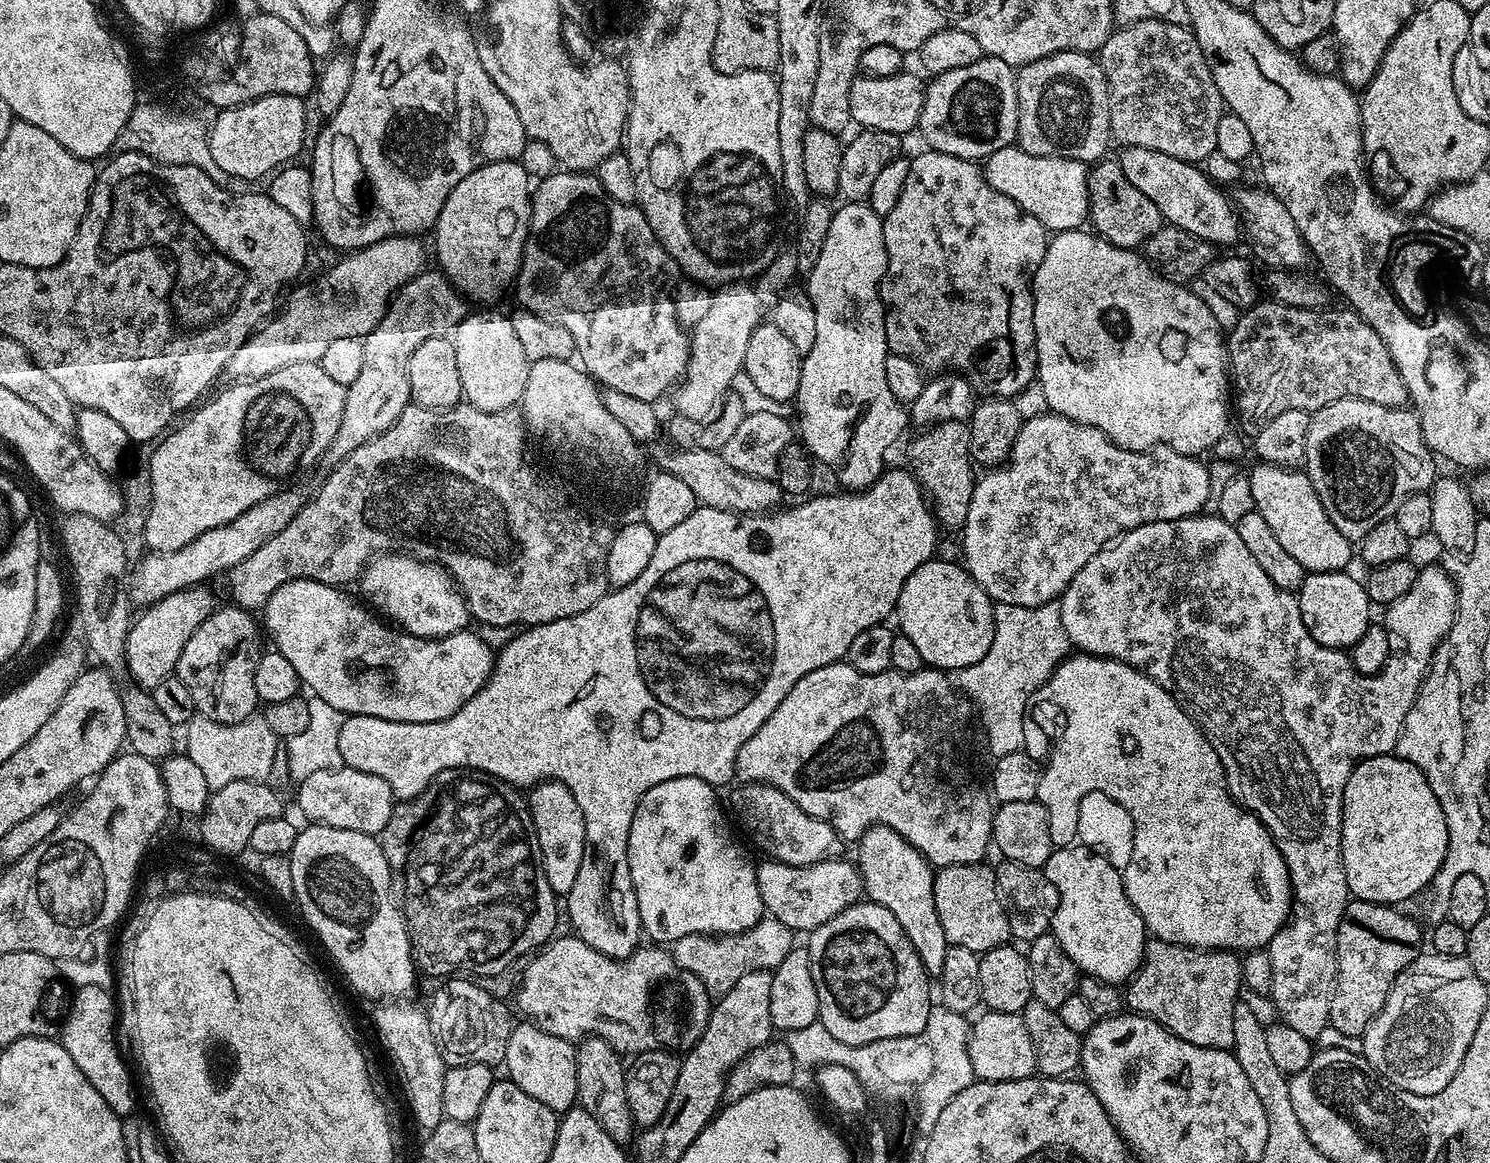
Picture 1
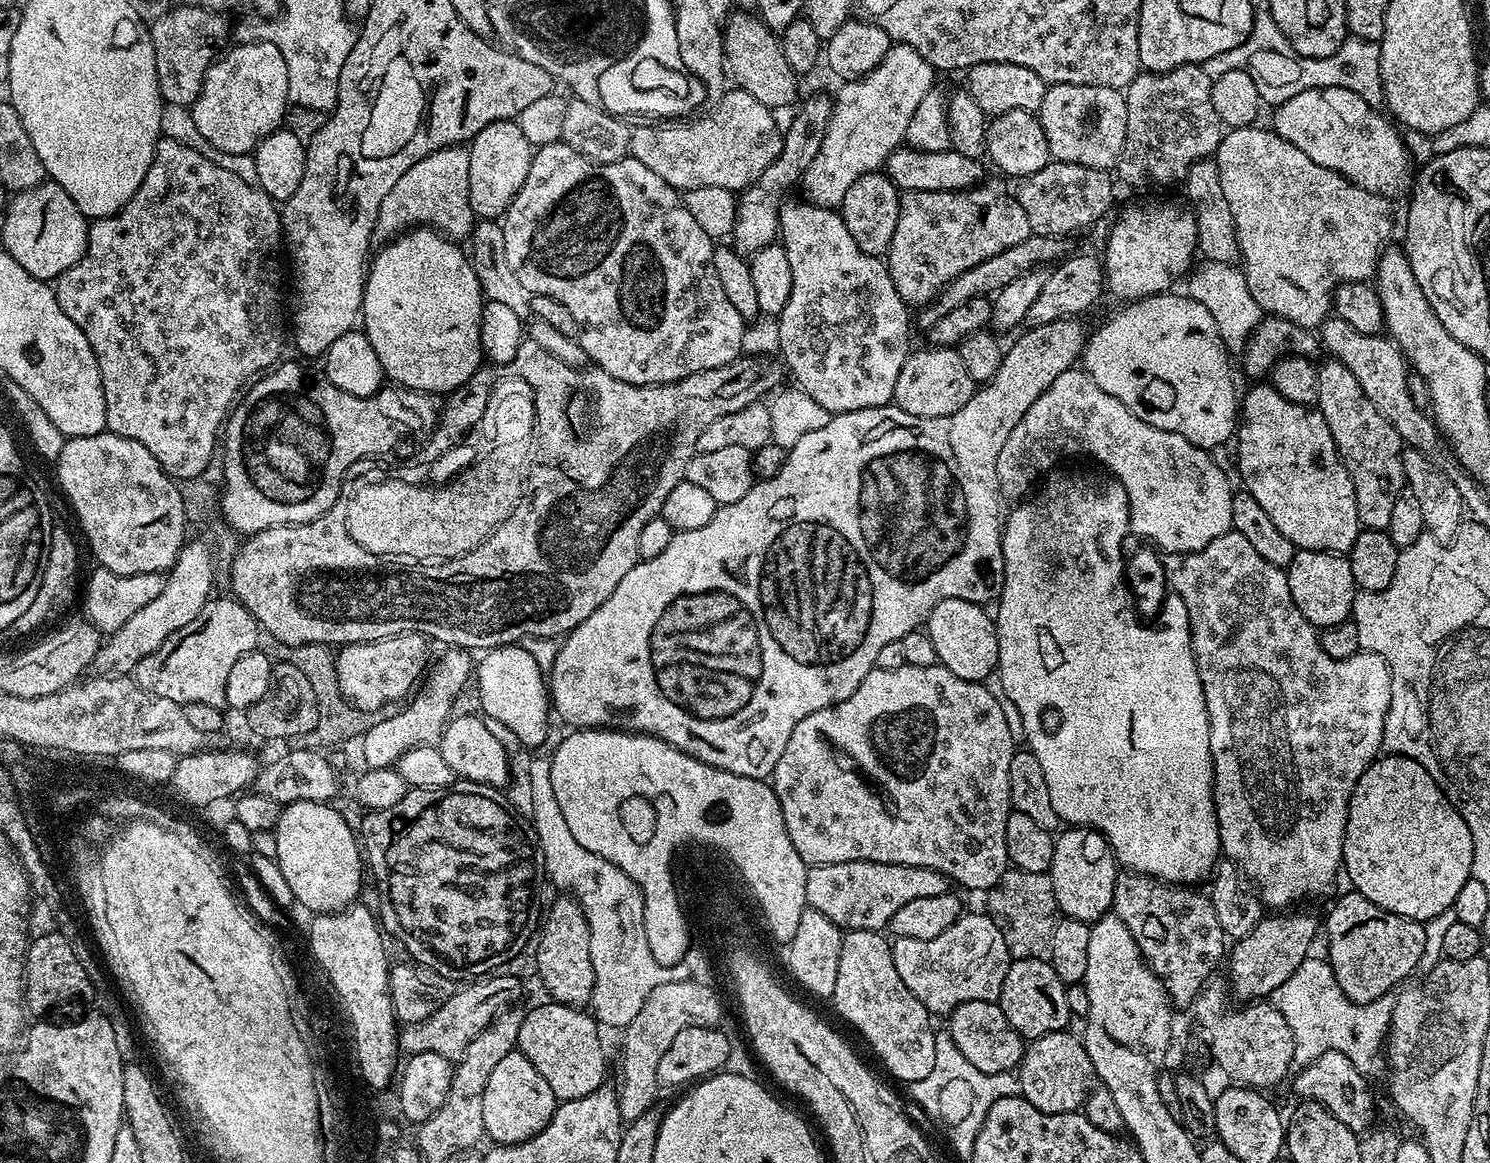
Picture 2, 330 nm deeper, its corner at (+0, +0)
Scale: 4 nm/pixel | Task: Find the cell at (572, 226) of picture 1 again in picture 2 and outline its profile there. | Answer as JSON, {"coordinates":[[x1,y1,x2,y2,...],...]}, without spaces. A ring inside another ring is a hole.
{"coordinates":[[557,142,539,145,530,162,530,174,526,174,526,182,522,182,513,196,508,211,502,217,502,223,506,238,506,259,514,269,514,274,518,274,522,286,526,286,529,294,558,298,558,302,562,302,562,306,566,306,566,310,574,314,574,322,578,322,580,327,578,339,582,350,586,350,589,361,593,365,596,363,603,375,613,376,627,384,669,384,702,370,726,366,744,352,742,338,746,321,742,314,738,314,738,310,734,310,734,302,726,298,722,282,718,282,712,261,713,237,708,236,706,230,698,226,698,222,694,222,694,214,690,214,690,210,684,205,681,193,662,182,662,178,658,178,654,170,642,166,642,162,638,162,630,154,618,162,596,164,575,152,569,144]]}

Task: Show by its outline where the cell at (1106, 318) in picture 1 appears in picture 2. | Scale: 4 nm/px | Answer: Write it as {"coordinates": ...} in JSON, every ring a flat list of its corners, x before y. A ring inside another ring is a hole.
{"coordinates":[[1161,294,1147,296,1144,300,1134,300,1123,305,1121,312,1116,312,1096,333,1087,337,1082,353,1082,368,1088,377,1106,394,1118,398,1122,406,1126,406,1142,422,1150,422,1150,426,1158,426,1158,430,1170,430,1174,434,1182,434,1186,442,1205,450,1216,450,1219,444,1224,444,1233,439,1238,427,1238,392,1236,396,1236,384,1232,381,1232,368,1228,365,1230,353,1228,347,1222,342,1222,334,1218,334,1218,326,1214,326,1214,318,1210,318,1210,310,1202,306,1202,302,1193,300,1187,294,1172,296,1173,294]]}

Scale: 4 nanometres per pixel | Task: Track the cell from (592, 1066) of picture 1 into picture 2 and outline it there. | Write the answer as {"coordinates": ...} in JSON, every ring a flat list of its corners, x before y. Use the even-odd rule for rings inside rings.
{"coordinates":[[560,894,560,897,557,898,556,901,553,902,552,905,547,905,546,915,542,920,542,927,538,932,538,939,535,941,534,949,536,948,536,972,540,975,540,980,544,983,544,988,549,992,551,999,558,1004,569,1004,571,1008,583,1009,585,1005,589,1003,592,999,592,991,594,990,594,986,596,985,596,979,594,978,594,962,590,962,590,930,592,927,588,925,588,919,586,918,586,914,584,913,583,906,580,905,579,900,576,899,575,896,571,894]]}

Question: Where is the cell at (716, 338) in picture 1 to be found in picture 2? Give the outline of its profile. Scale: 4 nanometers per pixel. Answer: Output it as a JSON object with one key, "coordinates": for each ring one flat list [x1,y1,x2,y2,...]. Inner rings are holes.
{"coordinates":[[893,43,886,58,874,66,870,74,860,80,850,80,839,85,840,93,835,93,832,105,830,126,826,126,826,138,822,138,822,148,814,157,814,162,804,171,802,177,803,199,809,204,823,208,839,209,846,198,846,190,858,182,858,178,867,172,879,172,887,165,890,154,904,144,906,126,914,115,914,109,922,103,928,92,933,91,932,76,934,69,925,62,922,54,908,44]]}

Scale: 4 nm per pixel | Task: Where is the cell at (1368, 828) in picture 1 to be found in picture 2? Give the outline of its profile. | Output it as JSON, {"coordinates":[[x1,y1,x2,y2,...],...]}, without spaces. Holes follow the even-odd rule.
{"coordinates":[[1384,754,1364,771,1362,778,1358,778,1348,799,1342,868,1346,876,1348,872,1348,880,1352,883,1349,885,1362,894,1362,898,1387,912,1429,922,1451,909,1454,898,1458,898,1458,890,1466,886,1472,875,1473,858,1470,826,1466,826,1462,814,1458,814,1438,782,1434,782,1418,762,1405,756]]}

